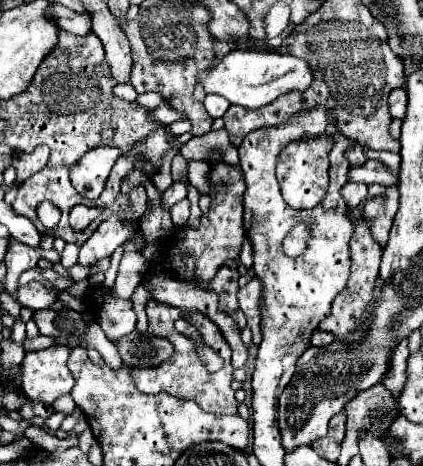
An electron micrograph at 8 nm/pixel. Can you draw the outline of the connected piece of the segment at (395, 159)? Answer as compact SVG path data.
M365 149L365 157L367 157L367 159L377 159L377 161L381 161L385 167L389 167L389 171L391 171L393 175L399 173L399 165L401 165L401 155L399 155L399 153Z

